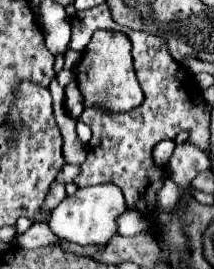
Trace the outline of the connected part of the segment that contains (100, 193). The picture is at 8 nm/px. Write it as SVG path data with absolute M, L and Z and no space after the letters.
M99 184L79 188L73 196L67 196L51 214L47 222L49 228L63 240L69 240L79 246L89 244L107 244L109 238L117 232L117 218L127 212L123 192L115 184Z

